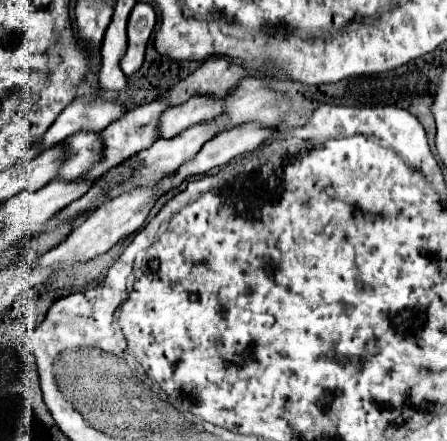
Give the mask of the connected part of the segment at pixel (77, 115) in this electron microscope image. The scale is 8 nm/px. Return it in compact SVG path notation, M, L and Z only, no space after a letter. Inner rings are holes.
M76 97L58 115L56 123L52 123L50 129L44 133L44 137L40 139L40 151L50 149L62 143L66 137L80 133L80 131L98 133L104 127L108 127L108 123L118 119L120 115L124 115L124 107L116 103L108 103L102 97L98 97L96 101L88 101L86 97L84 99Z

